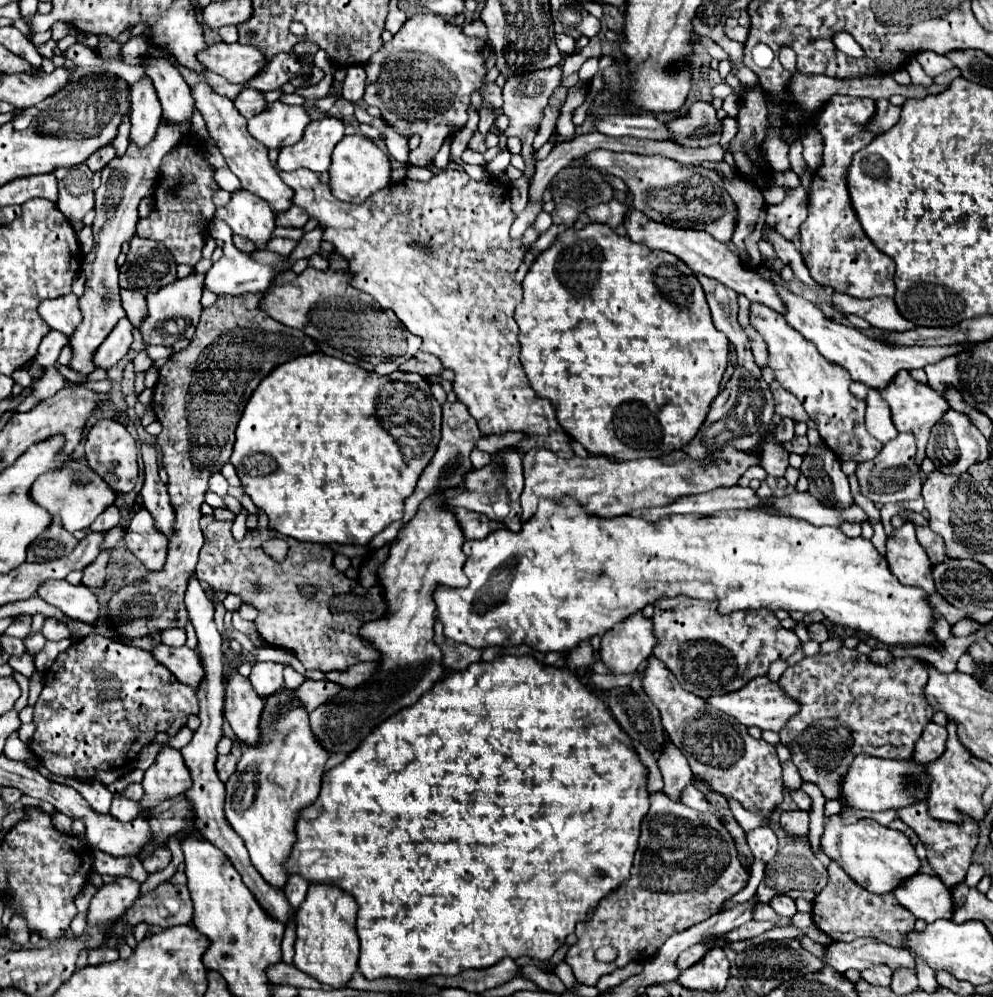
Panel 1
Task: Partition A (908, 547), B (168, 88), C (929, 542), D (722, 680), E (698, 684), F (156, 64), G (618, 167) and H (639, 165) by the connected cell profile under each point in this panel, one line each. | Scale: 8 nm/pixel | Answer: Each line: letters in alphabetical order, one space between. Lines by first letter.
A
B F
C
D E
G H

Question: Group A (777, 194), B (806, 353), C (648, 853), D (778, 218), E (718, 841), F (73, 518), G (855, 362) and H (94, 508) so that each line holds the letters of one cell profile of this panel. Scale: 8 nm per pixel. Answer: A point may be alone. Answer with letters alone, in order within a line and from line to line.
A
B
C E
D
F H
G

